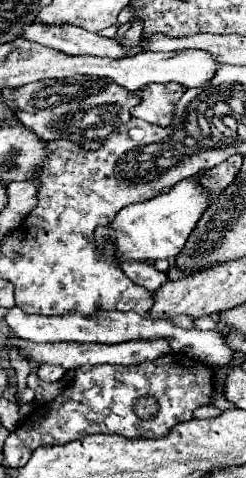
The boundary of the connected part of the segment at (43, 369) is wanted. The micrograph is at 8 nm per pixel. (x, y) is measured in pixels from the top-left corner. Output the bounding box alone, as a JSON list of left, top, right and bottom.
[37,364,65,382]

